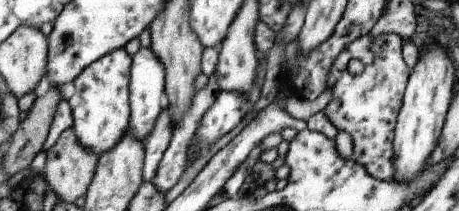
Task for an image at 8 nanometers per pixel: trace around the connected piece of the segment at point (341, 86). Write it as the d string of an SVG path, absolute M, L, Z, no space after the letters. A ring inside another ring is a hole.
M383 33L379 36L361 36L347 44L339 56L333 60L331 70L327 76L327 87L331 90L331 98L325 104L324 112L327 120L335 126L337 131L343 130L351 136L353 141L352 160L361 164L365 172L376 180L391 181L393 178L393 152L392 139L397 114L400 110L403 78L408 73L406 65L401 57L402 42L399 36L392 33ZM357 59L363 65L359 75L350 76L347 71L349 60Z

